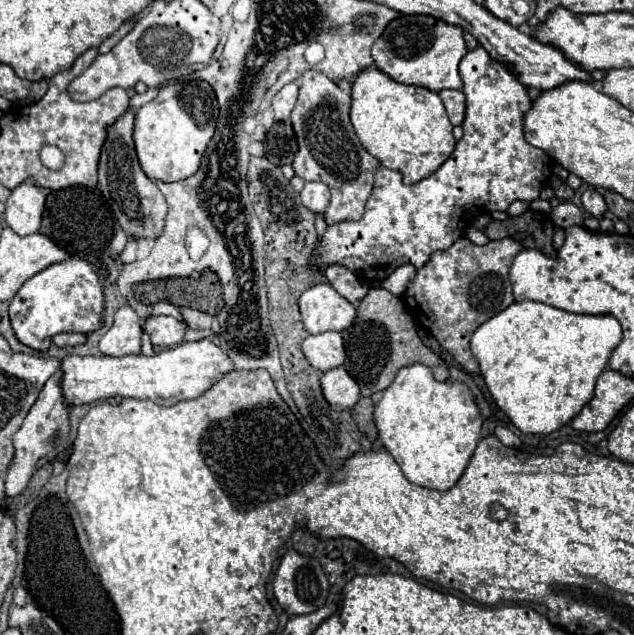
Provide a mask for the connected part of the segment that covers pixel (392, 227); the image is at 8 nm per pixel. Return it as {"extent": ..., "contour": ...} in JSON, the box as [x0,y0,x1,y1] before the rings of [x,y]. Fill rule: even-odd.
{"extent":[310,47,552,281],"contour":[[[476,47],[474,51],[470,51],[470,53],[464,55],[464,59],[460,61],[460,75],[462,75],[462,79],[464,79],[464,89],[462,89],[462,91],[464,91],[464,95],[466,95],[466,119],[464,119],[464,125],[462,125],[464,137],[458,141],[458,145],[456,145],[454,153],[450,155],[450,159],[448,159],[436,173],[432,173],[430,177],[426,177],[426,179],[422,179],[422,181],[418,181],[418,183],[414,183],[414,185],[404,185],[404,183],[402,183],[402,175],[400,175],[398,171],[390,171],[390,169],[386,169],[386,167],[380,165],[378,171],[376,171],[374,189],[372,189],[372,195],[370,195],[370,199],[368,199],[368,203],[366,203],[366,213],[362,215],[362,219],[358,219],[358,221],[340,221],[340,223],[328,225],[326,231],[324,231],[324,235],[318,239],[318,245],[316,245],[316,249],[314,249],[314,261],[310,261],[310,265],[322,267],[322,269],[326,269],[326,265],[344,265],[346,269],[350,269],[350,271],[352,271],[356,277],[360,277],[360,279],[366,279],[366,281],[384,281],[386,277],[390,277],[390,275],[394,273],[396,267],[402,267],[402,265],[408,265],[408,263],[410,263],[410,265],[414,265],[416,269],[422,269],[422,267],[430,261],[432,253],[450,249],[452,243],[456,243],[456,241],[466,233],[466,229],[468,229],[468,225],[470,225],[470,217],[476,213],[476,209],[478,209],[478,211],[480,211],[480,209],[484,209],[484,211],[506,211],[514,201],[530,203],[530,201],[538,199],[542,187],[548,185],[548,179],[550,179],[550,175],[552,175],[552,169],[550,169],[550,167],[552,167],[552,159],[550,159],[542,149],[536,149],[536,147],[532,147],[530,143],[524,141],[522,117],[524,117],[524,113],[530,109],[530,103],[532,103],[530,97],[528,97],[528,93],[526,93],[526,87],[524,87],[524,85],[516,79],[516,75],[510,73],[504,65],[500,65],[498,61],[490,61],[488,53],[486,53],[482,47]]]}

